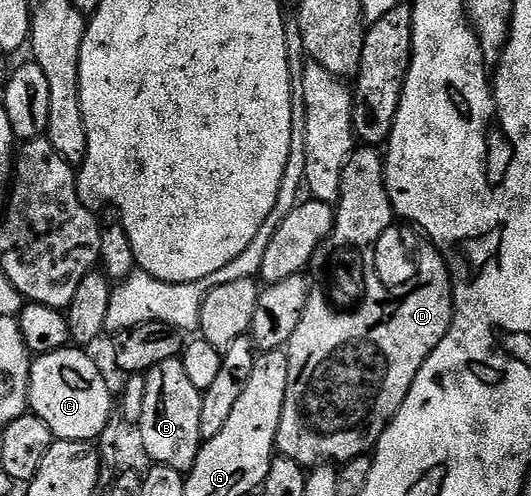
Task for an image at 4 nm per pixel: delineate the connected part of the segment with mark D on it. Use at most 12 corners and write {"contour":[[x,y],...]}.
{"contour":[[355,147],[288,345],[276,448],[373,453],[454,321],[442,253],[378,270],[386,161]]}

